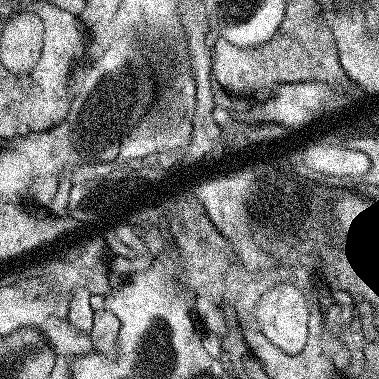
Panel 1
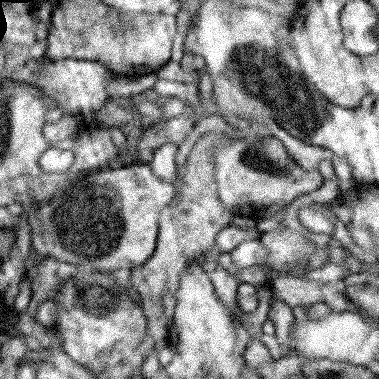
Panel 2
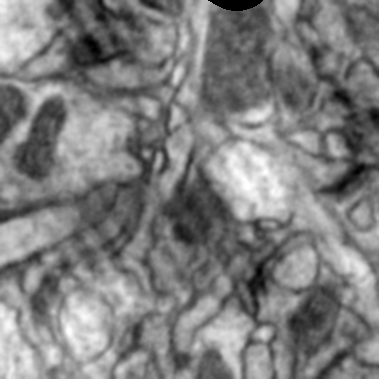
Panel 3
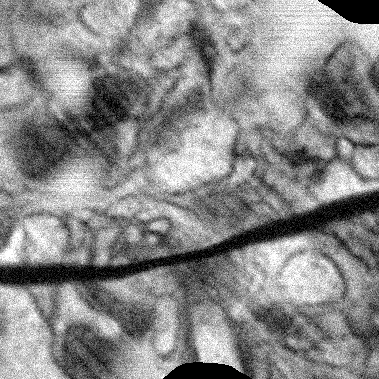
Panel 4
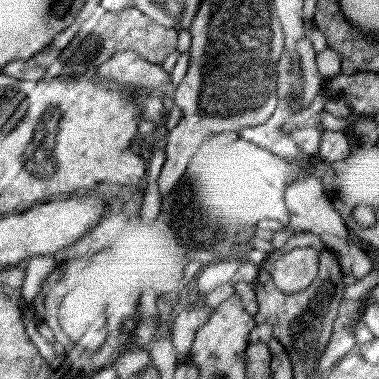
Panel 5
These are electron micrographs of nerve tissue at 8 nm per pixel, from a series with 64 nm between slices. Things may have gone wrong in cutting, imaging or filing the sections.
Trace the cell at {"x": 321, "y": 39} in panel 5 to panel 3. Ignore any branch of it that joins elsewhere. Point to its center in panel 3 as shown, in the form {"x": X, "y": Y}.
{"x": 311, "y": 40}

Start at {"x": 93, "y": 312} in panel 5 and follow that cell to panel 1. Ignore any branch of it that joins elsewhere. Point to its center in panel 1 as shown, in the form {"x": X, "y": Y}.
{"x": 281, "y": 314}

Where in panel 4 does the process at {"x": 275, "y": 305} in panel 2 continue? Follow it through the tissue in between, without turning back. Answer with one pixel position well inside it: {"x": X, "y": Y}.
{"x": 365, "y": 131}

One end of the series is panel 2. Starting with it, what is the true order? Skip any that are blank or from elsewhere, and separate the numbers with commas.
2, 1, 4, 3, 5

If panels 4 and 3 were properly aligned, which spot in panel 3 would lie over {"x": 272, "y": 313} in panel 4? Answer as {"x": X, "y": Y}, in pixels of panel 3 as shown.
{"x": 51, "y": 293}

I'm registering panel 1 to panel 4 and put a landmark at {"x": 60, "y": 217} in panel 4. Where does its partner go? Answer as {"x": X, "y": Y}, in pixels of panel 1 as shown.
{"x": 217, "y": 82}

